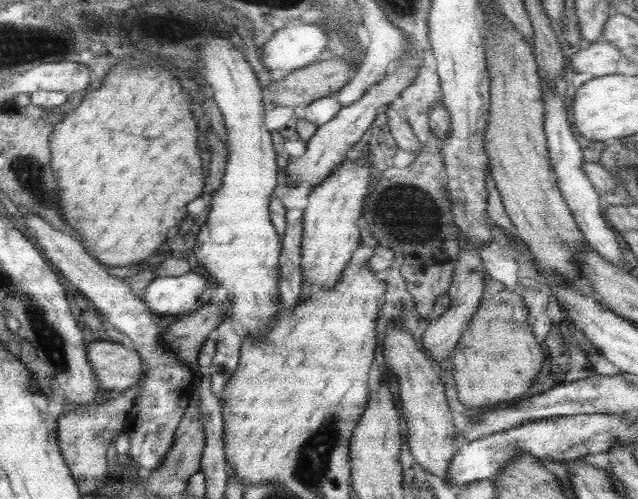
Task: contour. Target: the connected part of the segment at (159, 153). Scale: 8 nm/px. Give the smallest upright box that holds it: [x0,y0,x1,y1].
[50,61,205,267]

